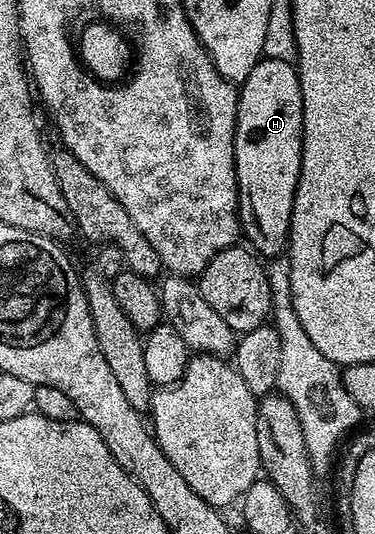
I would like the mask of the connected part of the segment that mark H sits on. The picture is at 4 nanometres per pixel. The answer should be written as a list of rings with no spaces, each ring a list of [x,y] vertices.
[[[280,58],[261,59],[256,66],[252,66],[252,74],[243,80],[238,88],[238,109],[236,110],[236,130],[234,131],[234,161],[236,162],[236,182],[238,183],[238,223],[243,237],[246,236],[249,247],[255,253],[266,258],[274,258],[278,252],[287,247],[290,234],[290,219],[292,218],[292,206],[296,198],[296,186],[300,178],[300,166],[302,165],[302,123],[304,122],[304,102],[302,101],[302,91],[300,90],[300,78],[298,70],[294,64],[284,62]]]

